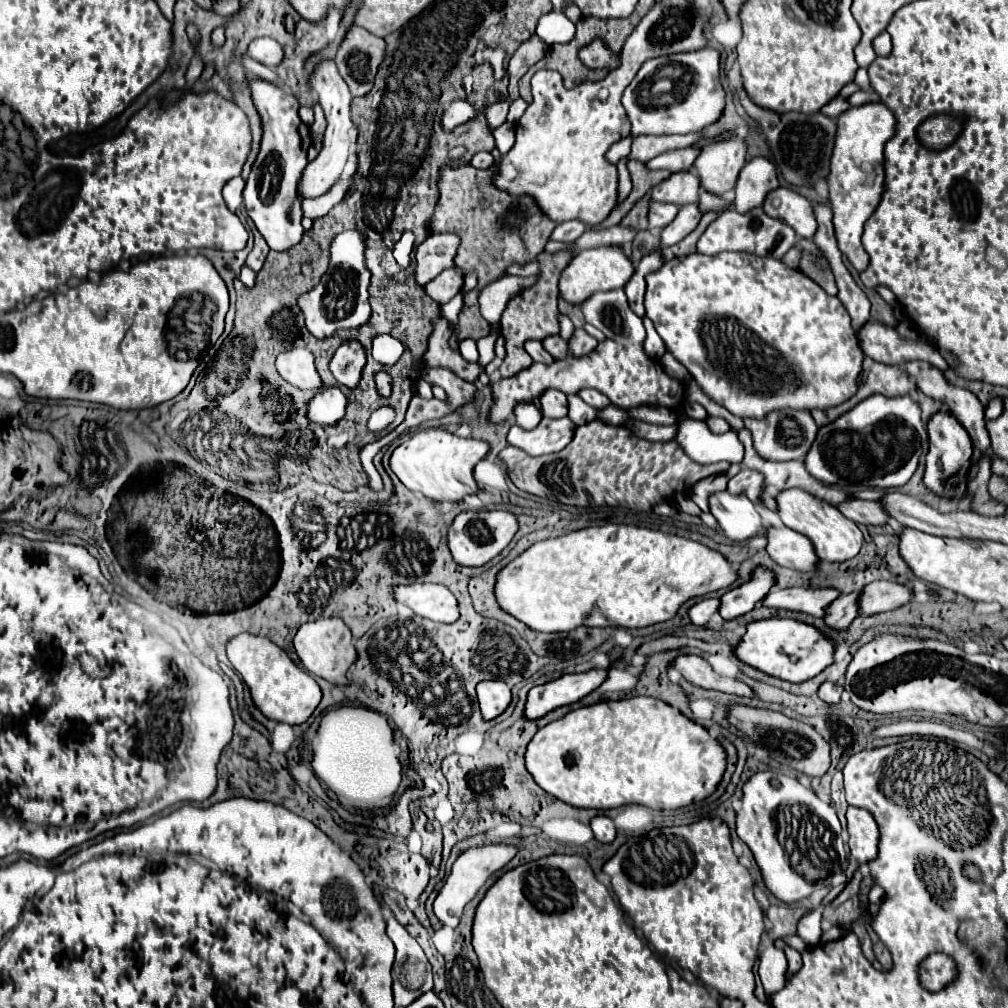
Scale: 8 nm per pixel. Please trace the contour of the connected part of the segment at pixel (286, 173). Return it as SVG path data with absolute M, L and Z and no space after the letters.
M249 76L247 80L253 104L261 116L263 136L257 160L243 190L243 202L249 218L255 222L269 248L285 252L299 244L303 236L303 212L301 202L297 198L297 184L303 168L307 166L307 148L311 146L311 140L301 138L299 128L303 126L303 120L299 118L299 102L295 100L295 96L291 96L283 86L267 82L259 76Z

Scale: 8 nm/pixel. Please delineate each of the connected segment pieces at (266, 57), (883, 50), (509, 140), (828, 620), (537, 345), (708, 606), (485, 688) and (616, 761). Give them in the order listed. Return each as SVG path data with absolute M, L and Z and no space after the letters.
M255 38L255 40L249 44L247 54L249 54L251 58L263 62L263 64L269 66L269 68L275 68L275 66L281 62L281 58L283 58L281 46L279 46L275 40L271 40L271 38Z
M881 32L873 40L873 48L875 48L877 56L889 56L891 54L891 36L889 36L889 32Z
M511 122L501 124L499 128L493 130L493 136L495 136L495 142L497 142L499 152L505 154L515 144L515 124L511 124Z
M855 592L855 594L845 594L845 596L839 596L837 600L833 600L827 606L827 612L823 616L825 626L835 628L835 630L847 630L847 626L857 616L857 598L859 598L859 594Z
M527 340L525 350L529 352L529 356L531 356L535 362L545 362L545 364L553 362L553 356L551 356L551 354L547 354L547 352L545 352L545 348L543 348L543 344L541 344L541 342L537 342L537 340Z
M703 598L701 602L693 604L687 614L689 614L689 620L695 624L695 626L703 626L709 622L711 614L717 612L717 606L719 606L719 600L717 598Z
M485 680L477 684L477 698L479 698L483 718L493 720L511 702L511 690L501 680Z
M635 696L583 706L547 724L529 742L525 766L547 794L577 808L609 810L625 804L643 804L647 808L673 810L715 792L727 768L727 752L703 726L689 720L675 706L649 696Z

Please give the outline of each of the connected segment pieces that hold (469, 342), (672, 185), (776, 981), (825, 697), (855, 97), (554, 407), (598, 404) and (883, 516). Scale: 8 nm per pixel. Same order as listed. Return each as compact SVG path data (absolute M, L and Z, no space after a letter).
M466 339L465 342L459 343L459 351L463 358L469 362L477 362L479 358L476 341L473 339Z
M693 168L673 172L669 178L651 188L651 198L657 202L671 202L677 206L695 202L699 198L699 176L695 176Z
M767 946L759 956L759 978L765 988L767 998L781 990L785 986L785 970L787 970L787 958L785 952L777 946Z
M823 682L821 688L819 688L819 698L827 704L837 704L841 700L841 692L843 692L843 688L839 684Z
M858 91L848 98L851 106L860 106L867 102L879 102L879 95L875 92Z
M549 388L547 392L543 392L539 402L541 402L543 416L547 416L547 418L563 418L563 416L567 416L567 396L563 392L559 392L559 390Z
M583 388L581 392L579 392L579 396L589 404L589 406L593 406L595 410L603 410L603 408L607 408L607 406L611 406L611 400L605 396L605 394L601 394L599 390L589 390L589 388Z
M849 500L837 506L849 520L855 524L885 524L889 520L887 510L881 502L869 502L869 500Z

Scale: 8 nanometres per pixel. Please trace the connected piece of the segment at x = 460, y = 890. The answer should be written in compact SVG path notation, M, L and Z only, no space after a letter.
M485 844L485 846L469 848L463 854L459 854L459 858L455 860L455 864L451 868L451 876L445 880L443 888L439 890L439 896L433 902L435 916L443 924L455 928L459 924L459 920L461 920L461 914L463 914L465 904L477 894L477 890L487 882L487 878L493 872L501 870L515 854L517 854L517 846L511 846L511 844Z

